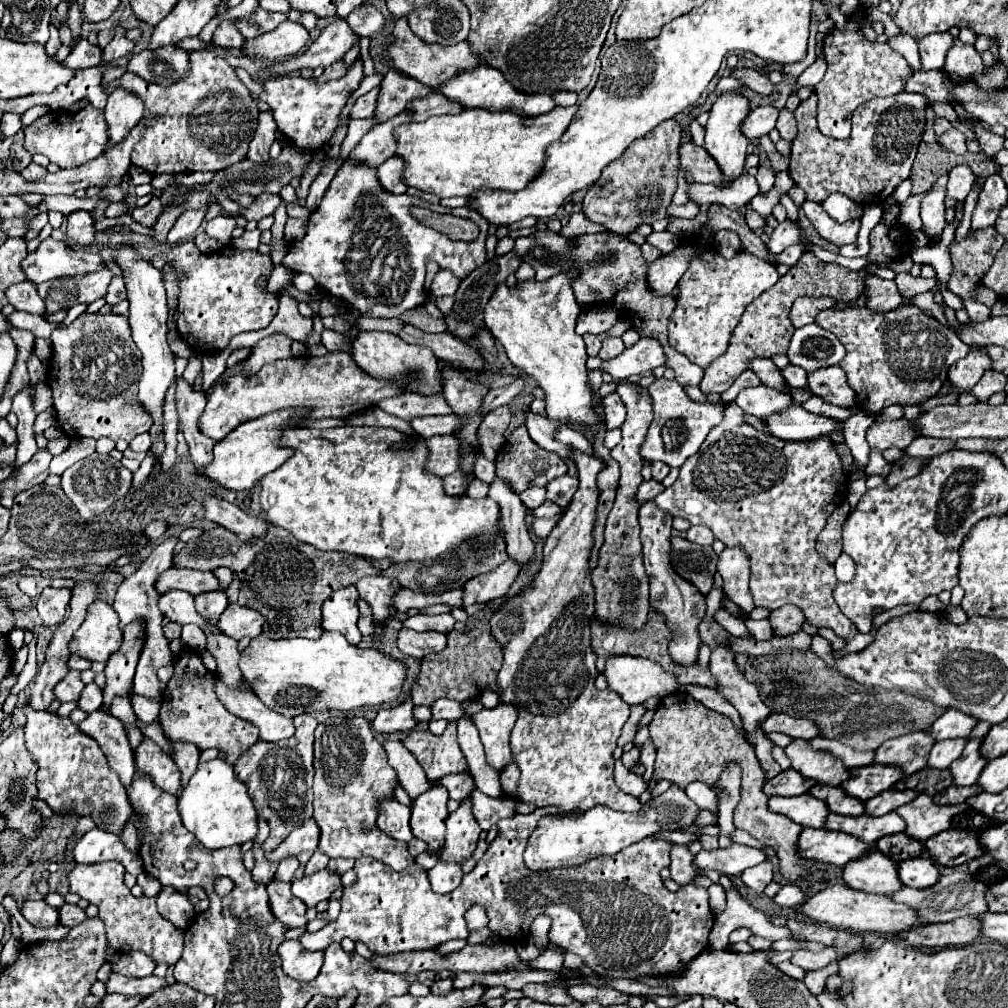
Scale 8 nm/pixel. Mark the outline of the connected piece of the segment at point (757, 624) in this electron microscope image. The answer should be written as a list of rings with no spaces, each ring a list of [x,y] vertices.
[[[746,619],[746,621],[744,621],[744,625],[746,625],[746,629],[748,629],[756,639],[766,641],[766,639],[770,639],[770,637],[772,637],[772,629],[770,629],[770,623],[768,623],[766,619],[762,619],[762,621]]]

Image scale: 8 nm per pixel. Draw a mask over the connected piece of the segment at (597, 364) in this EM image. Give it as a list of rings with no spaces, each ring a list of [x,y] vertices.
[[[640,339],[634,347],[624,349],[622,355],[604,361],[600,357],[590,357],[590,371],[610,373],[616,381],[628,379],[632,375],[644,375],[666,363],[662,345],[656,339]]]

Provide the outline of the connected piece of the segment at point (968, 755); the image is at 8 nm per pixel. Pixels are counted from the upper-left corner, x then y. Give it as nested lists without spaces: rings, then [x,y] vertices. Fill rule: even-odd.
[[[982,737],[968,739],[968,745],[966,745],[962,757],[950,765],[950,771],[954,775],[956,785],[974,785],[978,781],[982,769],[988,763],[980,755],[980,745],[982,745]]]

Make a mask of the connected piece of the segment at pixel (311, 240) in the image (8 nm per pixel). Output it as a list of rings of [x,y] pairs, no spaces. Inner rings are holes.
[[[344,163],[336,177],[332,179],[326,195],[322,197],[320,207],[310,215],[308,221],[308,231],[304,239],[294,241],[290,245],[288,255],[284,257],[284,267],[288,267],[294,273],[310,273],[318,287],[326,291],[332,297],[344,299],[352,309],[360,311],[364,317],[400,317],[406,311],[412,311],[416,307],[422,307],[428,299],[428,293],[424,289],[424,271],[426,263],[430,260],[437,261],[441,268],[452,271],[460,280],[465,279],[470,271],[474,271],[478,265],[486,261],[486,235],[488,235],[488,221],[482,219],[476,211],[468,207],[458,207],[458,209],[448,209],[442,205],[430,205],[422,201],[420,197],[410,197],[410,195],[392,195],[384,191],[376,179],[376,169],[364,167],[364,165],[352,165]],[[410,205],[416,207],[428,207],[438,213],[446,215],[456,215],[470,219],[478,225],[480,235],[476,241],[454,241],[448,239],[448,235],[426,227],[418,219],[410,215]]]

